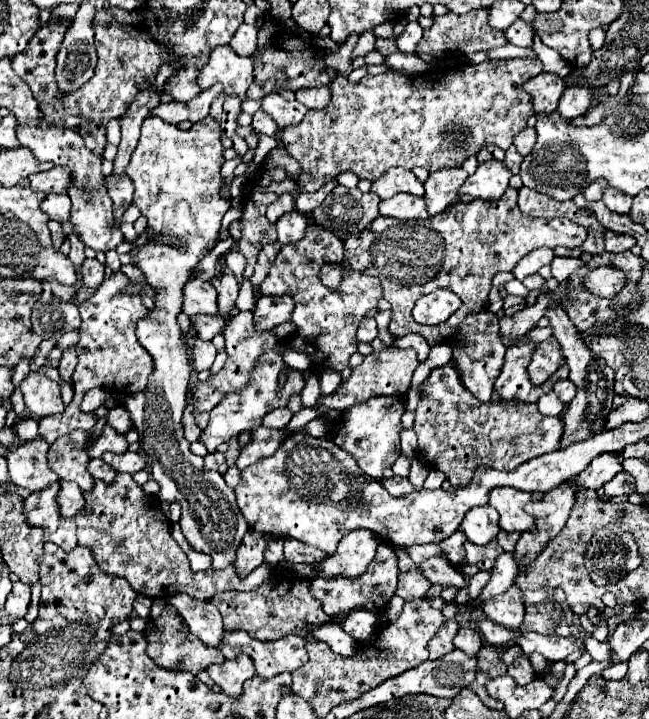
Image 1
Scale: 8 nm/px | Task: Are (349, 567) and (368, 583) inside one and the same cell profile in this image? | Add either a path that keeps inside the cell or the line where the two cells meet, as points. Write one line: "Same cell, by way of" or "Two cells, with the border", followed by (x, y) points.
Two cells, with the border (311, 582), (318, 578), (326, 579), (326, 581), (330, 581), (334, 577), (360, 578), (367, 571), (369, 564), (376, 556), (379, 544), (383, 540)

